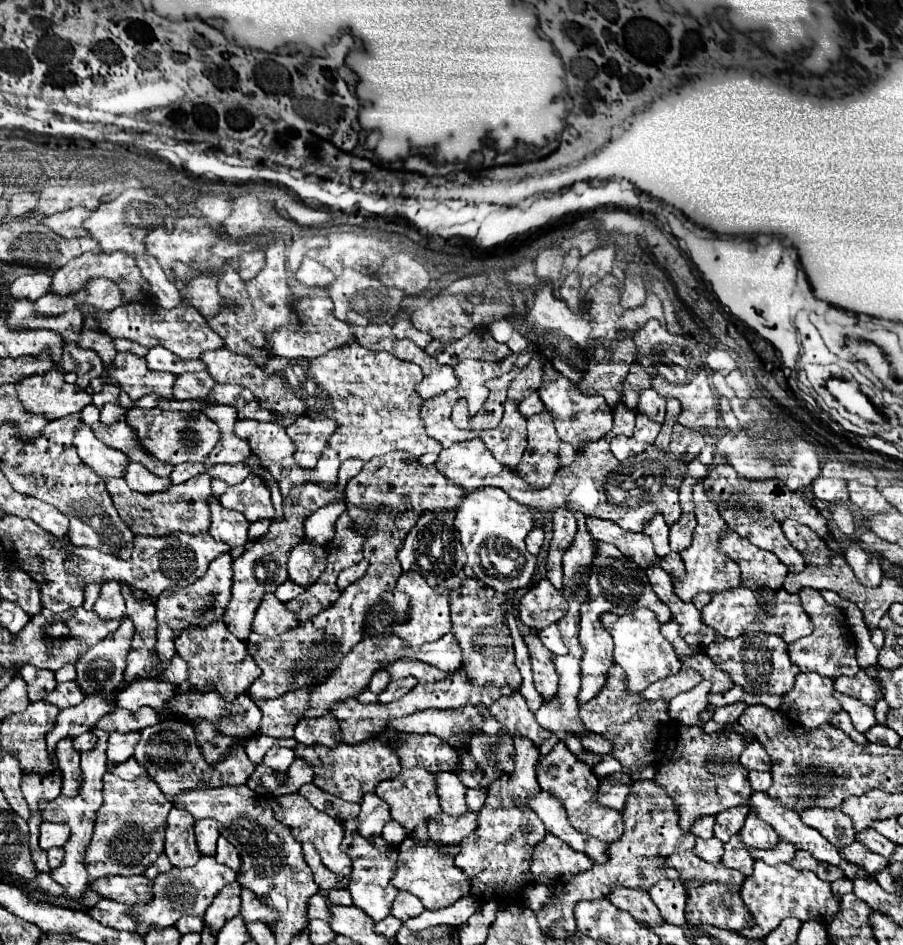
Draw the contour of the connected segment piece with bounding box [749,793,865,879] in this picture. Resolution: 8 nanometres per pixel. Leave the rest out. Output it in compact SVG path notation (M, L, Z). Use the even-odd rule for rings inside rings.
M753 793L749 805L755 809L755 813L763 821L767 821L779 833L781 839L787 839L787 841L795 843L797 849L809 851L819 861L827 861L831 865L843 867L847 879L855 879L859 875L863 877L863 873L865 873L863 869L859 869L851 863L845 863L835 845L827 843L825 837L821 837L819 831L807 827L795 811L785 809L781 803L773 801L767 793Z

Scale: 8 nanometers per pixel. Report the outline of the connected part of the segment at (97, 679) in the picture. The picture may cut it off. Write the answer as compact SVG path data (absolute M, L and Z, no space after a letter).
M123 617L123 625L119 625L119 629L107 637L107 641L99 641L99 645L93 645L91 649L87 649L83 653L83 657L79 657L79 661L75 663L77 669L77 679L75 683L83 689L85 697L103 697L105 701L111 701L113 693L121 687L123 683L123 669L125 669L125 655L129 651L131 645L131 637L135 633L133 621L129 617Z

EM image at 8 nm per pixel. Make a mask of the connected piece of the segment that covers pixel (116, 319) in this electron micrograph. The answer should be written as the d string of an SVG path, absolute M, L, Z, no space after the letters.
M181 301L173 309L163 309L163 307L151 305L151 303L147 303L147 305L141 305L141 303L119 305L111 313L103 313L99 317L99 325L111 339L127 339L127 341L135 341L143 347L161 345L161 347L169 349L171 353L175 353L183 361L199 359L201 353L221 347L219 335L215 335L211 331L205 317L195 307L185 305L185 301Z

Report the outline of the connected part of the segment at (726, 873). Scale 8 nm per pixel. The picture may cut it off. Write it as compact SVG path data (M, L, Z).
M693 851L673 853L671 857L665 857L665 861L679 873L679 879L683 883L723 883L727 885L727 889L731 889L731 893L737 893L747 879L743 873L739 873L737 869L729 869L723 863L711 865L699 859L697 855L693 855Z

